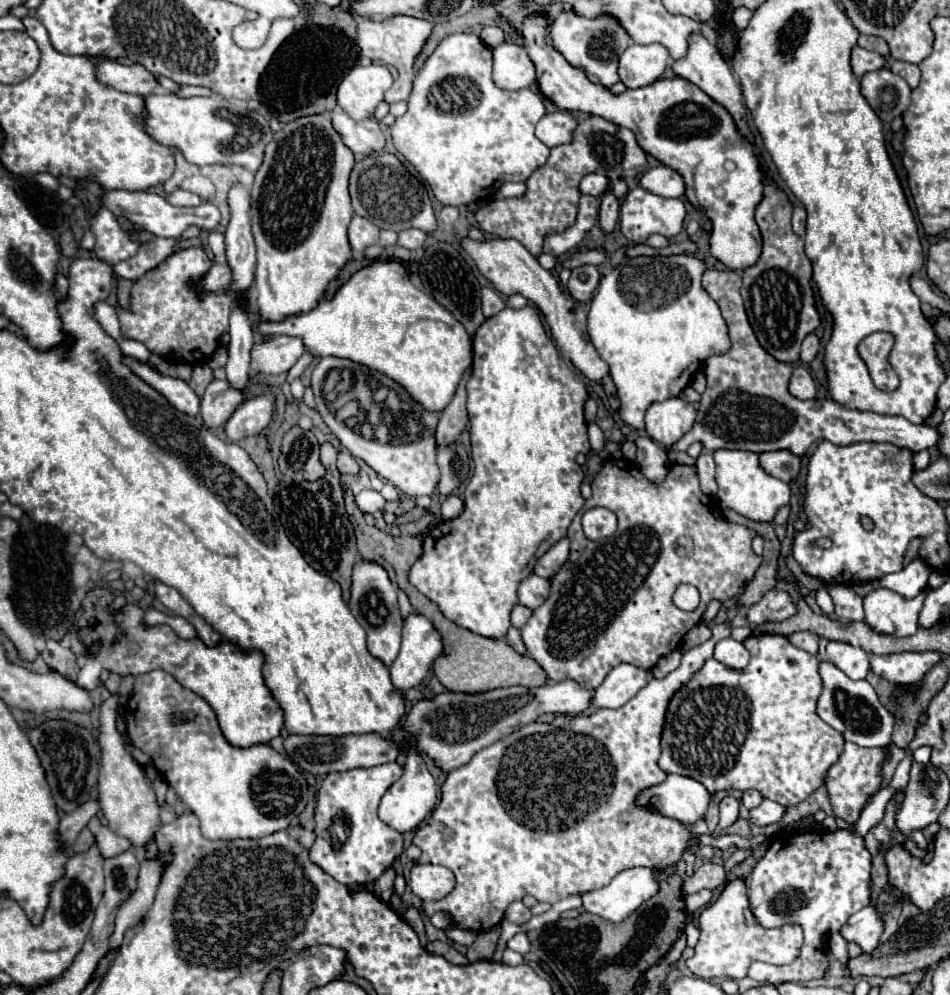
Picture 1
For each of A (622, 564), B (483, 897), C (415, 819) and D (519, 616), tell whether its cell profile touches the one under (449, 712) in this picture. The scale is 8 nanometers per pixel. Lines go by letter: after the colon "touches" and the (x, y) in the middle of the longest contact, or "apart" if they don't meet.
A: touches (574, 681)
B: touches (490, 744)
C: touches (416, 747)
D: apart

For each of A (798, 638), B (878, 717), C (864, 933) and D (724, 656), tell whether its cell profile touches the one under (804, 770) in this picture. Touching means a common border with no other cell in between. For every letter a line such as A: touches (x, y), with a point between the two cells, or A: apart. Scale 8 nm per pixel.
A: touches (800, 647)
B: touches (816, 704)
C: apart
D: touches (733, 667)

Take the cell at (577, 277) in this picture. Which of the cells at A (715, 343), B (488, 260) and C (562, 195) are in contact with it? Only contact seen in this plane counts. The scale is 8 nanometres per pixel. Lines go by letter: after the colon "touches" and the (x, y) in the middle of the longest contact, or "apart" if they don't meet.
A: touches (595, 289)
B: touches (573, 297)
C: apart

